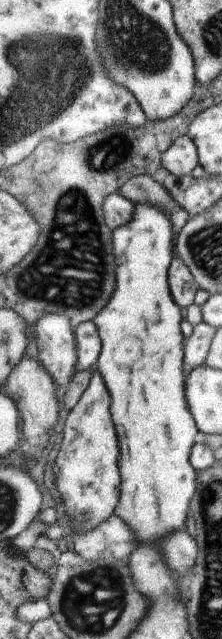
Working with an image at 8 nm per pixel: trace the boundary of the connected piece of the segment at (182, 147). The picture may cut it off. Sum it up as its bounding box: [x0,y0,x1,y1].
[163,134,200,176]

